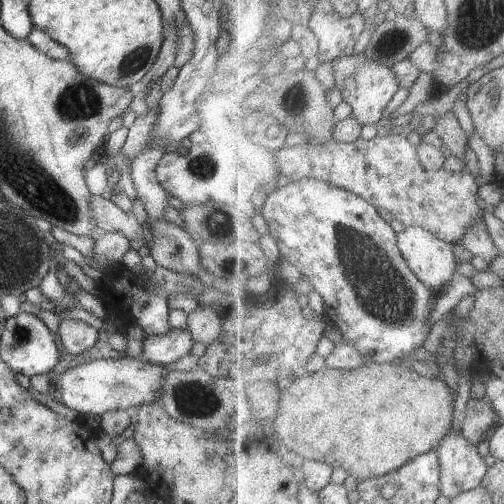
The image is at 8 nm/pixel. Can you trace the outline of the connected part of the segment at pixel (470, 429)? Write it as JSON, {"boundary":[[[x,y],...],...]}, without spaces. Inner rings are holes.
{"boundary":[[[487,397],[481,400],[480,398],[470,399],[465,415],[465,426],[462,432],[476,446],[482,444],[486,438],[486,432],[492,430],[492,426],[500,420],[499,412]]]}

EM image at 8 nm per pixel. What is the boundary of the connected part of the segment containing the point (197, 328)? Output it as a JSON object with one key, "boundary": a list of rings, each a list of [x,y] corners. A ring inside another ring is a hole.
{"boundary":[[[198,308],[188,315],[187,329],[192,333],[195,343],[202,342],[202,344],[210,346],[220,336],[223,320],[221,314],[213,309],[204,308],[201,310]]]}

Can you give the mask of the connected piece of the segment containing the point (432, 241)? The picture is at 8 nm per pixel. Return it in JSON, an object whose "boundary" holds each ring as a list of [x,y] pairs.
{"boundary":[[[407,227],[399,234],[402,252],[420,280],[437,291],[445,290],[456,276],[458,260],[454,244],[436,236],[430,229]]]}

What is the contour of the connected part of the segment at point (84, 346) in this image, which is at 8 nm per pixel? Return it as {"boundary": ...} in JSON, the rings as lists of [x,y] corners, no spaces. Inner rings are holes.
{"boundary":[[[62,319],[58,331],[62,346],[71,358],[90,350],[98,342],[99,331],[78,319]]]}

